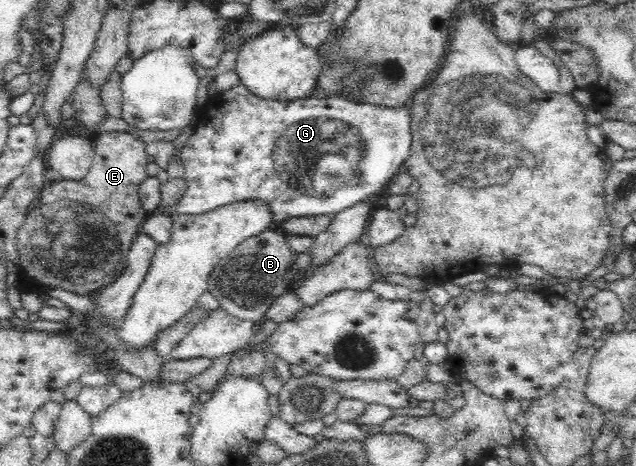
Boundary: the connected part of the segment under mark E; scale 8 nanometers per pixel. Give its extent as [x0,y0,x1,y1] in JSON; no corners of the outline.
[16,132,148,296]

